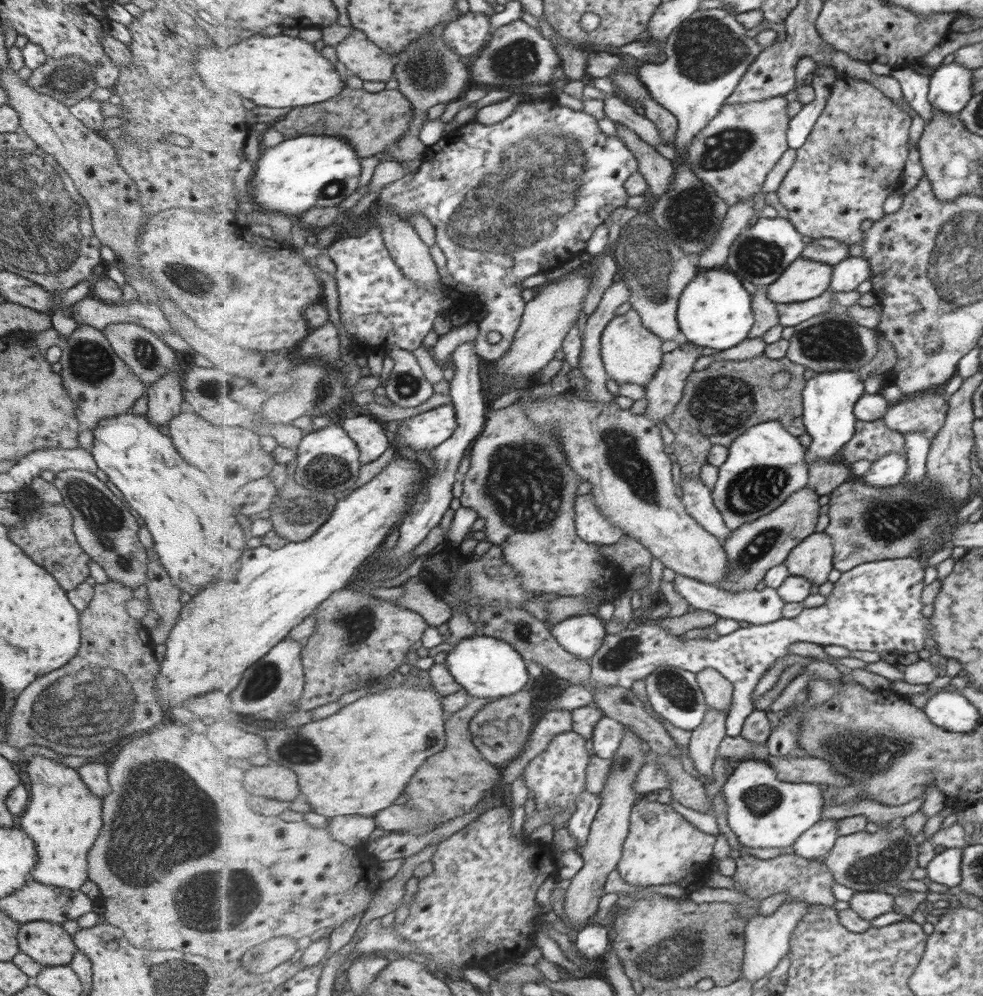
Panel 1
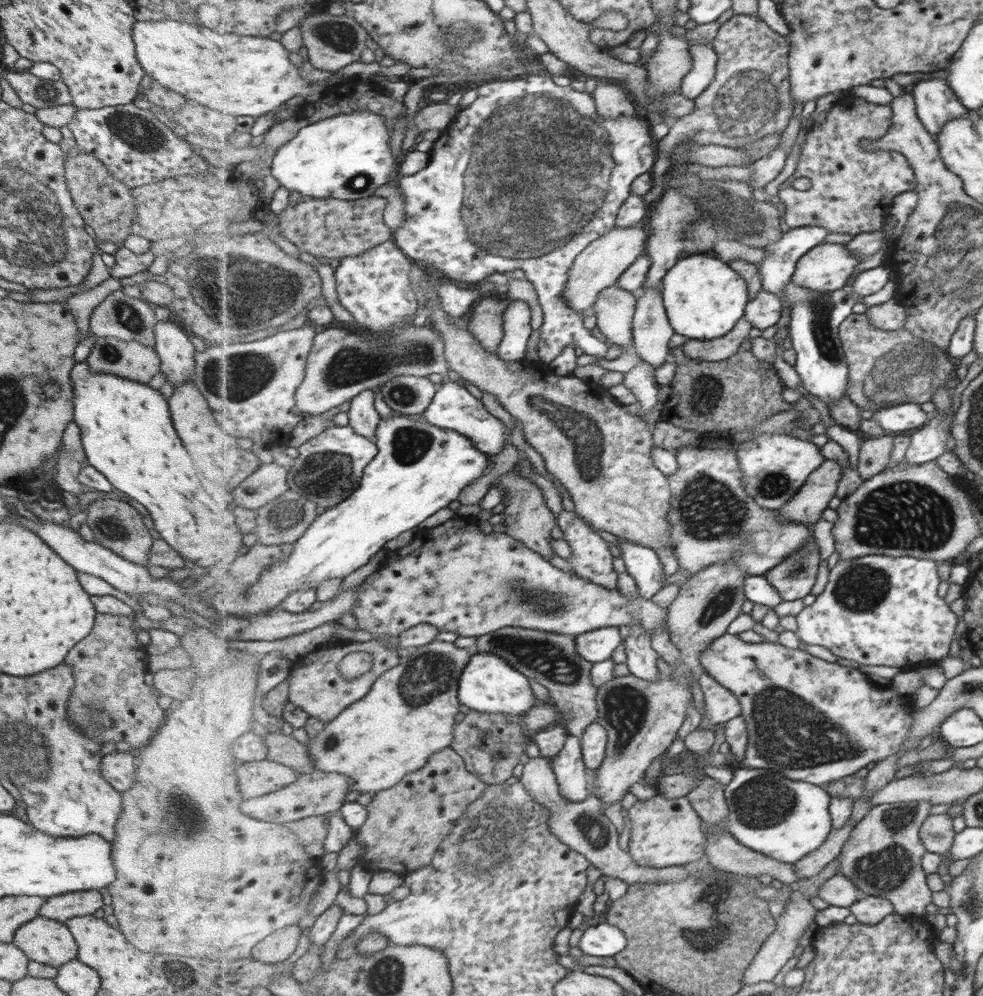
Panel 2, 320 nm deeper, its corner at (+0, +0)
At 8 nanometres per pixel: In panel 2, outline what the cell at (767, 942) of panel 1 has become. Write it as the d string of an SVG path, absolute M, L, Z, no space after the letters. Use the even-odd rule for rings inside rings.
M839 874L820 888L818 896L831 906L849 908L867 898L868 894L857 887L853 880Z

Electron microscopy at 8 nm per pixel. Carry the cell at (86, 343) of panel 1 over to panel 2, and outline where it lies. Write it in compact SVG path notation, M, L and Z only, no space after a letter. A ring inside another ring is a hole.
M95 337L85 359L91 374L113 374L146 385L159 372L159 362L153 347L105 337Z

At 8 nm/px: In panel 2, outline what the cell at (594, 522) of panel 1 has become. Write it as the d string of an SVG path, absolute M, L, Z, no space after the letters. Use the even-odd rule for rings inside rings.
M561 510L557 519L564 540L568 542L568 546L572 549L572 557L567 560L572 570L580 577L605 588L611 590L618 588L619 573L613 566L613 554L611 554L611 548L609 548L607 541L595 533L585 521L577 518L573 512Z

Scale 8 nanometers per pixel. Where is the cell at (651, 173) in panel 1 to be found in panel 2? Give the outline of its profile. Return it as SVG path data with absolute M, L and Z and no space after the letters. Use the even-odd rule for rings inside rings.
M609 79L597 81L593 95L597 102L597 109L600 115L608 119L618 119L624 116L635 117L637 109L633 108L633 98L629 92Z

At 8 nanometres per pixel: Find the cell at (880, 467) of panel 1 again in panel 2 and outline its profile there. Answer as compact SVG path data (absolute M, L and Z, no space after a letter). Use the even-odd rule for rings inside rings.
M938 414L930 416L929 422L918 430L910 432L909 446L902 462L921 464L933 461L941 453L950 451L947 438L947 423L951 415Z

